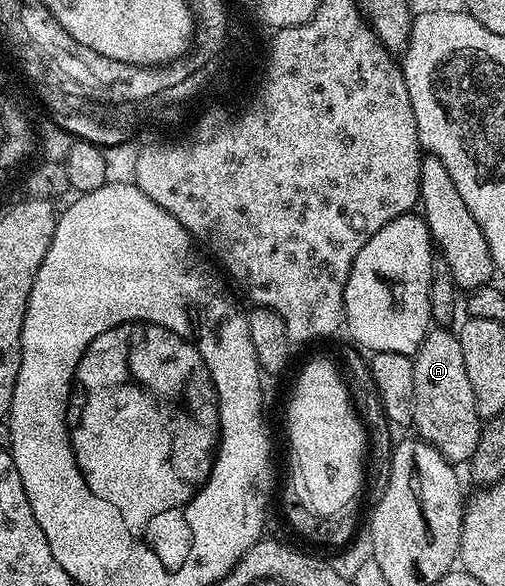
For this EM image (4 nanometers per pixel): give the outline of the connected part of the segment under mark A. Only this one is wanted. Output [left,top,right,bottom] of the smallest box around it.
[412,329,484,465]

